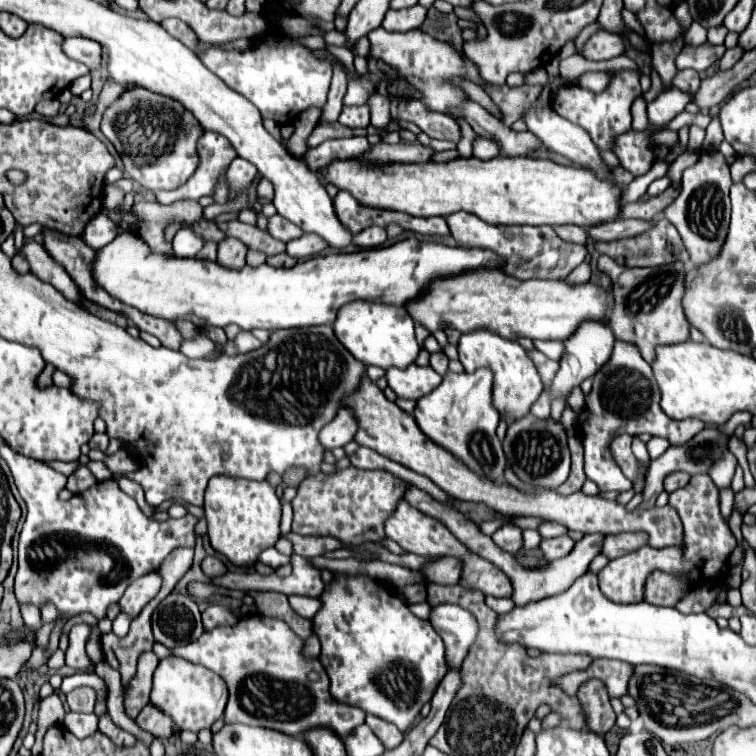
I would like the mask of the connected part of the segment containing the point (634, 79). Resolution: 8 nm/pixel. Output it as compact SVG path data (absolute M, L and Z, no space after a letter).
M618 71L614 75L614 79L610 81L610 85L602 91L602 93L594 93L590 89L584 89L576 83L568 83L562 85L552 101L552 109L562 115L564 119L568 119L570 123L586 129L592 137L592 141L600 147L600 149L610 149L612 145L612 137L616 137L618 133L622 135L624 131L630 131L632 125L632 117L630 117L630 107L632 103L642 95L640 83L638 83L640 75L634 71Z

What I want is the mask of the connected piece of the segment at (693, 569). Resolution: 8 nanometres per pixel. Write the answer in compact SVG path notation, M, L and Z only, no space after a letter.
M694 475L686 487L670 493L668 503L680 511L680 519L684 525L682 545L666 547L666 549L640 547L618 559L612 559L598 573L600 591L614 603L640 603L644 601L646 579L654 571L686 577L686 581L692 587L702 585L702 579L724 579L728 573L728 557L736 547L736 537L732 535L726 519L720 515L718 497L720 497L720 491L708 475Z

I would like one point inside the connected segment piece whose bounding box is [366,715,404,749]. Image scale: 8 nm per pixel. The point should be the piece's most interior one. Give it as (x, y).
(386, 732)

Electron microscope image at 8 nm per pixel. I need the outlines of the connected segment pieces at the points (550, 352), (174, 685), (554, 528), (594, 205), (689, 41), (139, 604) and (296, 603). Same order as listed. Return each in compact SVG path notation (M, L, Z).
M548 341L548 343L536 343L536 349L542 351L544 355L548 355L554 361L560 361L562 353L564 353L564 343L556 343L556 341Z
M168 657L168 659L160 659L156 667L150 701L156 703L174 719L178 731L190 729L198 733L200 729L210 727L216 719L222 717L228 701L228 689L226 683L220 679L220 675L208 671L206 667L188 663L182 657Z
M542 523L542 525L538 525L538 533L542 535L542 539L560 537L560 535L566 535L566 527L560 527L556 523Z
M476 157L454 159L448 163L392 165L392 167L356 167L352 159L334 161L328 167L328 181L338 189L352 193L368 207L404 211L416 217L448 217L456 211L468 211L486 223L500 225L578 225L596 227L614 223L622 211L622 189L610 179L596 177L584 167L566 167L550 159L506 157L482 161Z
M694 21L692 27L688 29L684 41L686 41L686 45L700 45L700 43L706 43L706 33L708 33L708 31L704 31L704 27L700 27L700 23Z
M148 573L148 575L142 575L140 579L136 579L128 589L126 593L122 595L122 599L118 601L120 605L120 611L130 615L130 617L136 617L146 605L148 601L160 591L160 575L156 573Z
M288 597L290 599L290 605L292 605L292 609L298 613L298 615L302 615L302 617L306 617L306 619L312 619L318 611L320 611L320 607L322 607L322 601L320 599L308 599L308 597Z

